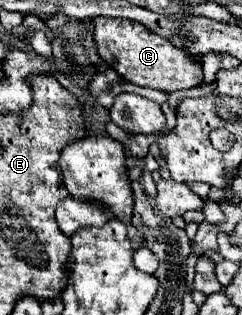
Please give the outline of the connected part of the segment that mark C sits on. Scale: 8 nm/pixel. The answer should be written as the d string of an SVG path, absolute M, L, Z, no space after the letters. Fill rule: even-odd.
M94 16L90 22L94 24L94 42L100 58L124 80L162 92L188 90L202 84L202 66L198 62L192 62L186 52L174 48L166 38L154 34L146 26L136 24L128 18L108 16Z

